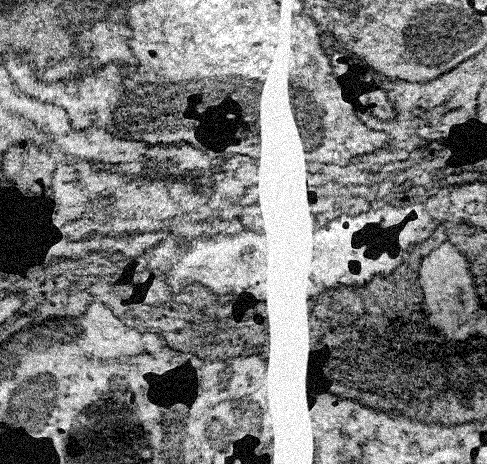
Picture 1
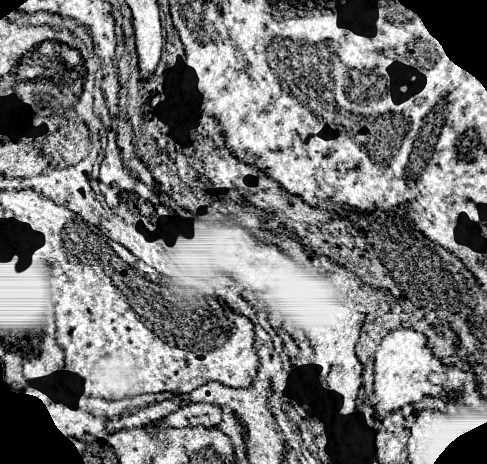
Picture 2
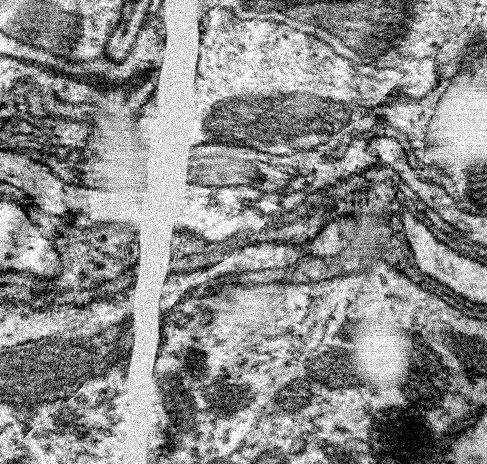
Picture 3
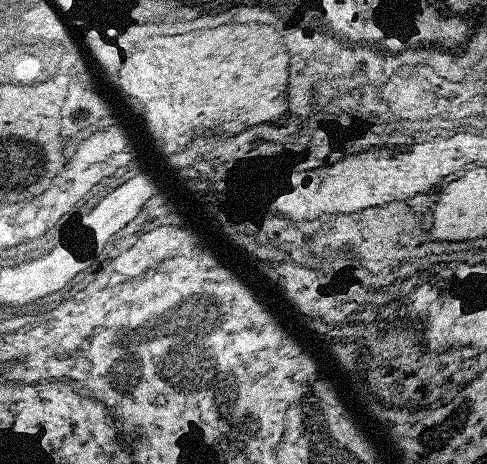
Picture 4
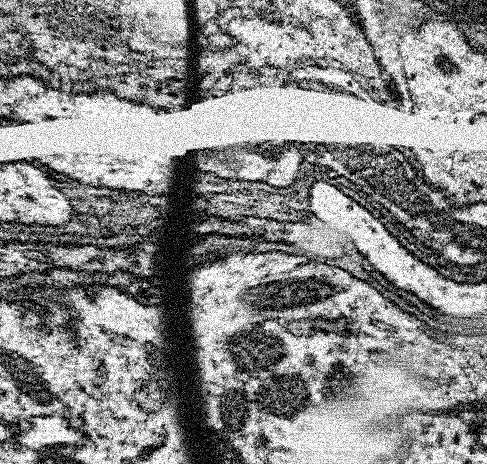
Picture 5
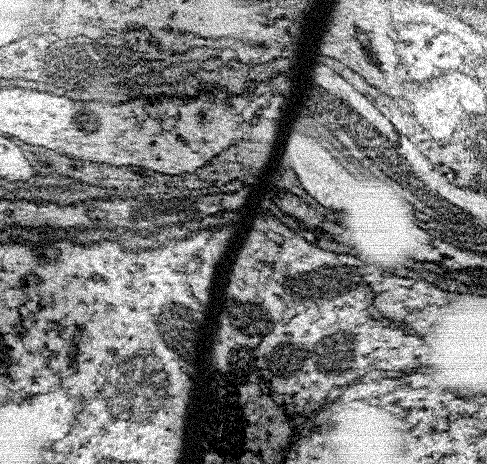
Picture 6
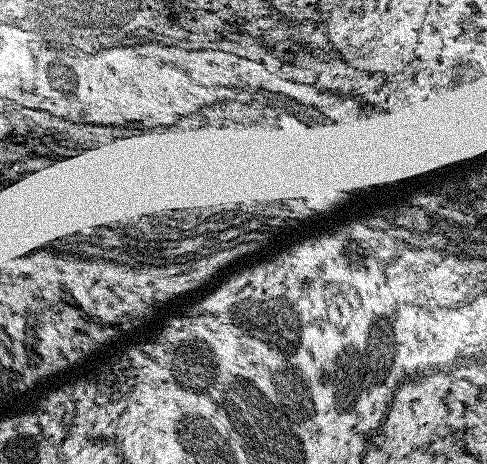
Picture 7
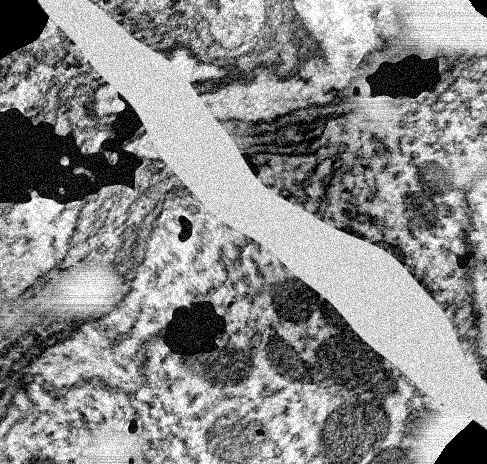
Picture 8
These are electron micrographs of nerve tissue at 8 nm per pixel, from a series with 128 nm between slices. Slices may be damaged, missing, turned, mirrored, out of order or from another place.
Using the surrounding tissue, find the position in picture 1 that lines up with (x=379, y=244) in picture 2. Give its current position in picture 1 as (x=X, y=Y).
(x=368, y=344)

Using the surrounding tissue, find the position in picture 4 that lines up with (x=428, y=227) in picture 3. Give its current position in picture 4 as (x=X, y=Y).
(x=94, y=219)

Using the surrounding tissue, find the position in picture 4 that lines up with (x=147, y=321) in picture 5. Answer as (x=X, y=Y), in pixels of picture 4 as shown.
(x=355, y=339)

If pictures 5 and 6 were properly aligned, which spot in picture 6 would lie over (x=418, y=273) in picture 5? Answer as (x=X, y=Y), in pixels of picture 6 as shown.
(x=435, y=258)

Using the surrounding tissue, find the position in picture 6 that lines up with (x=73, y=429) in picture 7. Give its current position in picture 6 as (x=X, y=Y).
(x=80, y=438)

